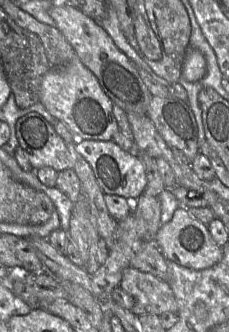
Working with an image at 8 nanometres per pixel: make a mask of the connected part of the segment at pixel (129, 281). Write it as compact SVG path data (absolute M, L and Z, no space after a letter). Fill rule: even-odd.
M129 266L124 270L120 287L134 298L132 312L137 316L178 311L170 285L150 273Z

